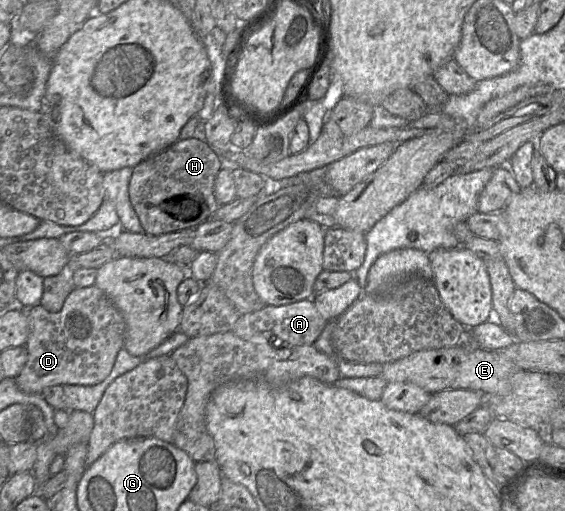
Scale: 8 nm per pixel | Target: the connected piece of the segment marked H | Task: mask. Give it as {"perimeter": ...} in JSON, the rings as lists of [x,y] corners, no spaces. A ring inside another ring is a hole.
{"perimeter":[[[195,138],[178,140],[164,151],[136,165],[129,181],[128,192],[131,205],[139,218],[143,232],[147,235],[158,236],[194,228],[208,220],[211,214],[219,208],[214,195],[214,182],[220,169],[221,160],[209,144]],[[199,203],[204,203],[204,209],[195,214],[192,209],[195,209],[195,205]],[[187,205],[190,208],[188,212],[186,209],[179,209]]]}

